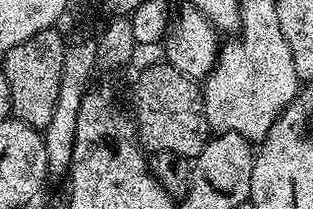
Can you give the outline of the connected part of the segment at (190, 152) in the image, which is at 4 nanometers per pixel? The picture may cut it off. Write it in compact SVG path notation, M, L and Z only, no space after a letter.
M173 63L154 65L139 75L134 85L132 116L139 142L151 154L172 151L193 159L212 136L208 115L204 115L202 85L181 73Z

